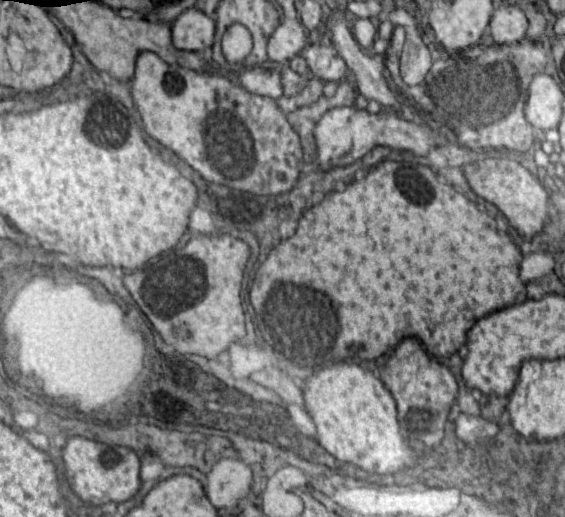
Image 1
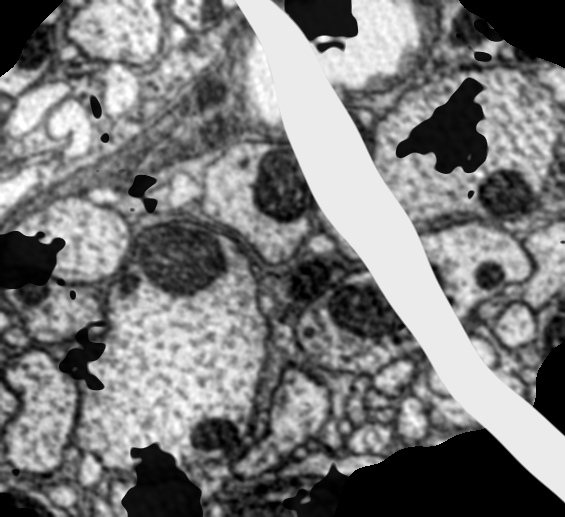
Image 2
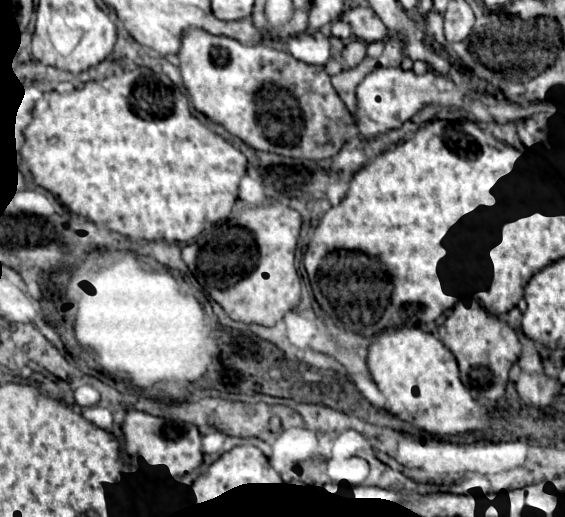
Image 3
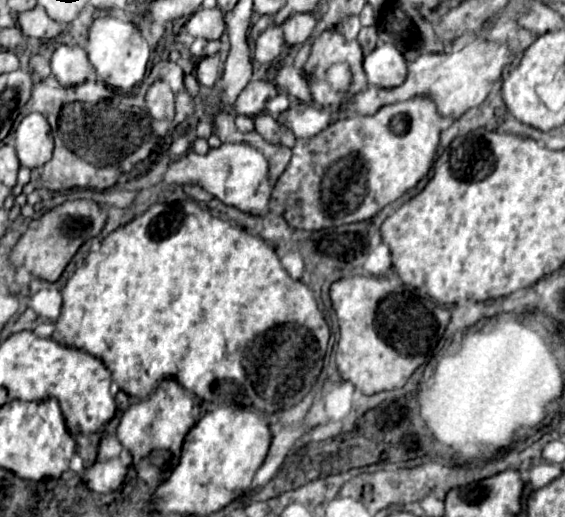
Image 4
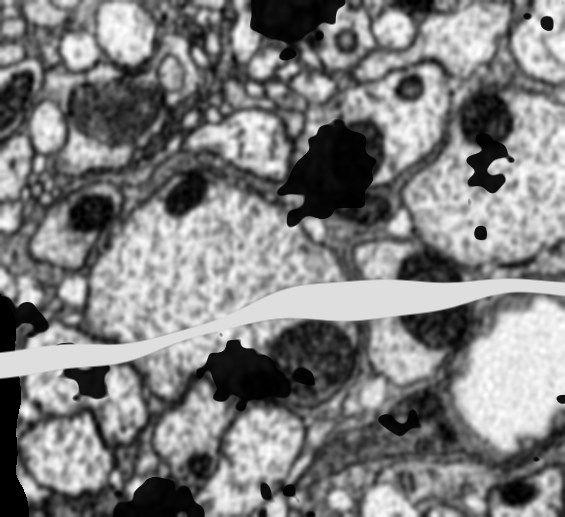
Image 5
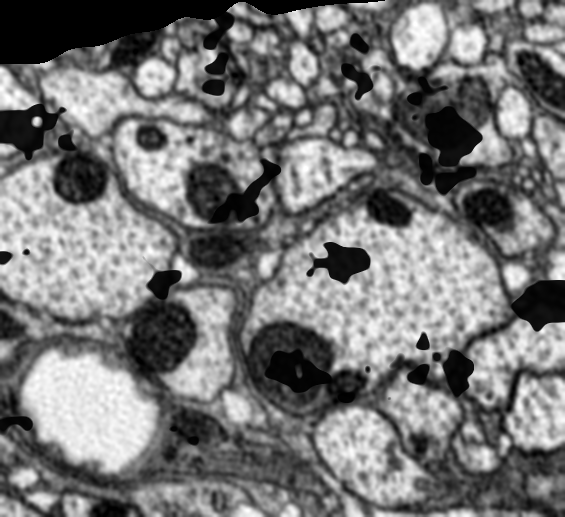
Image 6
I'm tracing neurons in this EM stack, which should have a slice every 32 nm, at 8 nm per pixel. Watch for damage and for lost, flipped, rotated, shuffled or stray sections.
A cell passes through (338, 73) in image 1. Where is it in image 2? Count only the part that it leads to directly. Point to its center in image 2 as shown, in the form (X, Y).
(373, 438)

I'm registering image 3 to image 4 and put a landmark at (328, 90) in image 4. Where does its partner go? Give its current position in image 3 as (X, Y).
(290, 20)

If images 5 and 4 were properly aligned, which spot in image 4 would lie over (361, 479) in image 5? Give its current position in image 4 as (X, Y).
(321, 496)

